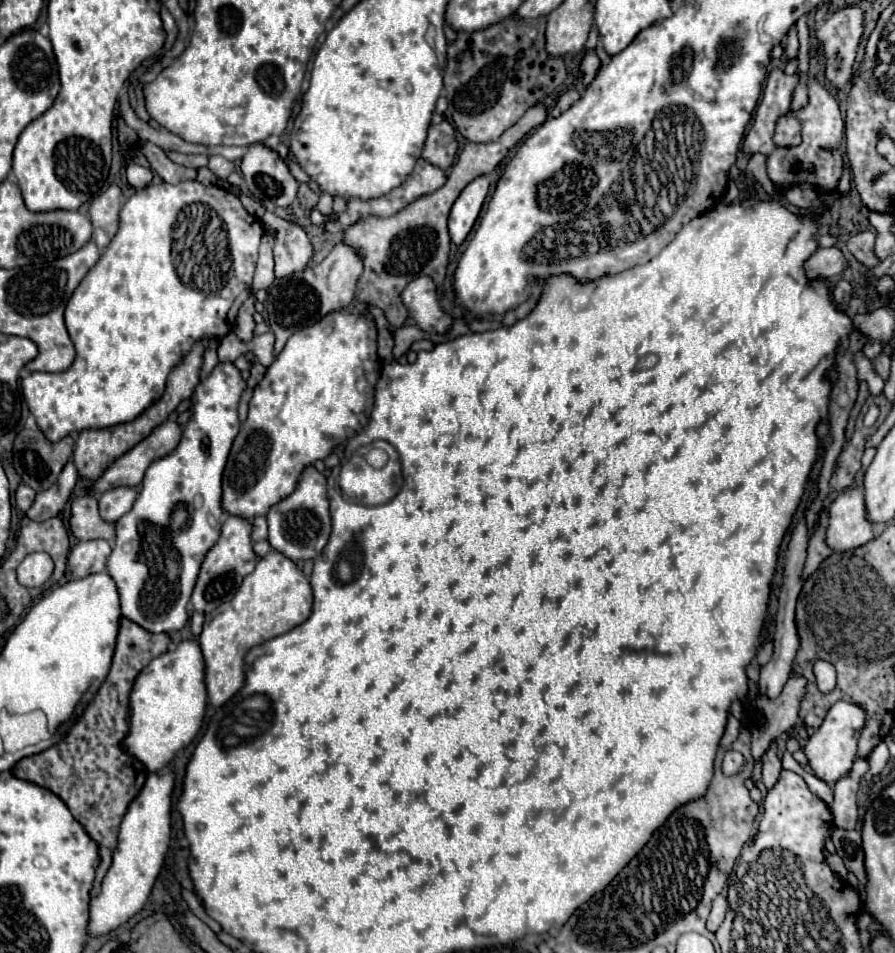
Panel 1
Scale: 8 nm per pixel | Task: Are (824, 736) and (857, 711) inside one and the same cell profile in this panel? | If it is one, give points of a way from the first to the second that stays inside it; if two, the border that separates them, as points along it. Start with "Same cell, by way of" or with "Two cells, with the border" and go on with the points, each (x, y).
Same cell, by way of (831, 727)

